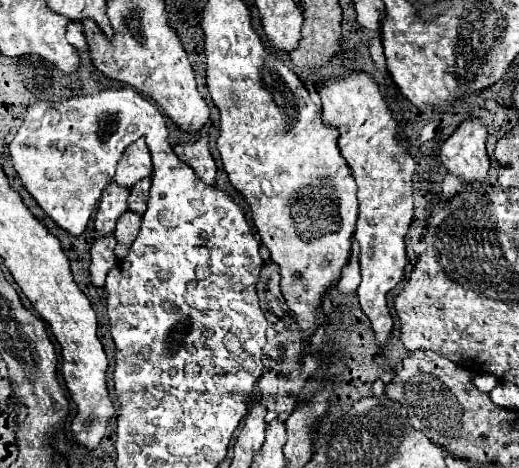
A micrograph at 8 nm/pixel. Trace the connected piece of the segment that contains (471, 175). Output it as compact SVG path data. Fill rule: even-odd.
M470 118L442 144L440 158L446 170L466 184L486 182L490 158L486 154L486 126Z

